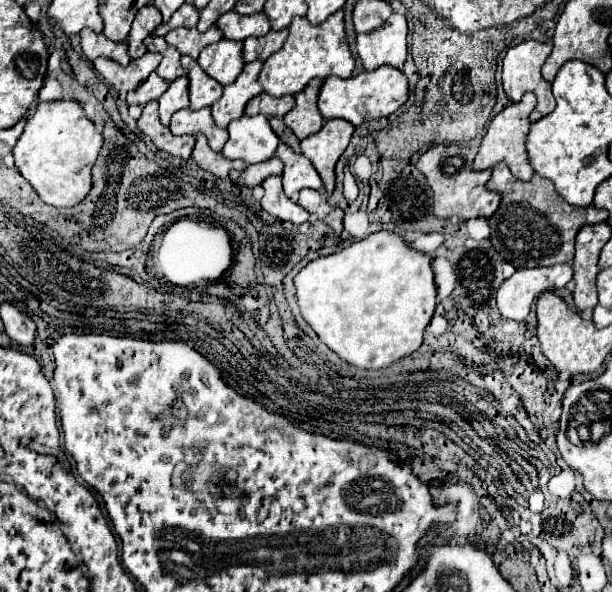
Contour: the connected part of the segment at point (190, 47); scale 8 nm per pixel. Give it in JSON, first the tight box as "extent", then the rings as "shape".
{"extent":[165,26,221,60],"shape":[[[211,26],[207,32],[197,32],[197,28],[175,28],[165,38],[169,46],[175,46],[181,54],[187,54],[197,60],[203,48],[221,40],[221,32],[215,26]]]}

